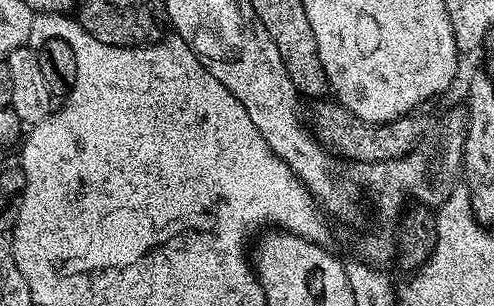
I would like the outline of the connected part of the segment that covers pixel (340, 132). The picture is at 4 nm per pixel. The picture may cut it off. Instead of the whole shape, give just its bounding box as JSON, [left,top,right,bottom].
[314,99,421,166]

